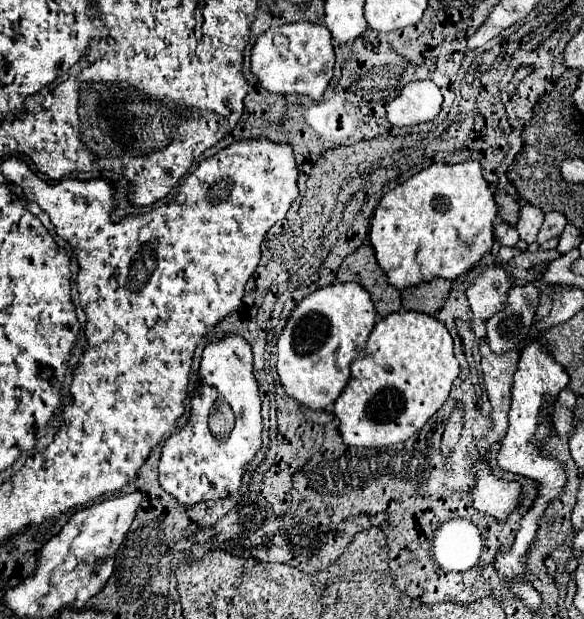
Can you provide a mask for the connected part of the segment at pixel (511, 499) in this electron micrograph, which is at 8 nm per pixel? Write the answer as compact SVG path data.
M485 461L475 463L473 469L477 475L477 487L473 491L473 505L479 511L489 513L489 515L497 517L499 521L503 521L507 517L507 513L517 507L519 495L521 495L521 485L493 477L489 473L489 467Z

